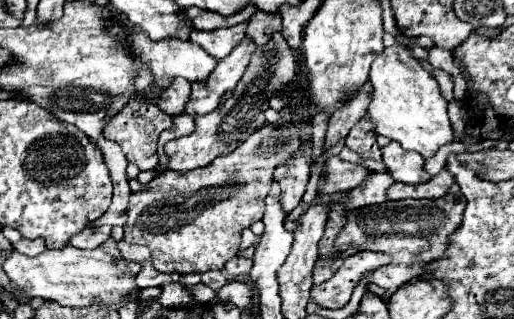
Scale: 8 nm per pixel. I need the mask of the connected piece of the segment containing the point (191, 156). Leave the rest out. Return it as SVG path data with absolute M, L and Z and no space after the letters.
M276 32L272 34L268 44L264 44L262 48L256 48L242 80L234 88L234 94L224 104L220 104L220 108L216 108L214 112L206 116L194 116L192 134L174 138L164 146L164 152L170 156L168 168L186 172L200 166L208 166L214 158L232 152L238 144L242 144L242 140L246 140L250 134L262 128L262 124L266 122L264 110L268 110L268 98L284 90L294 76L296 76L294 54L288 42L284 40L284 36Z

